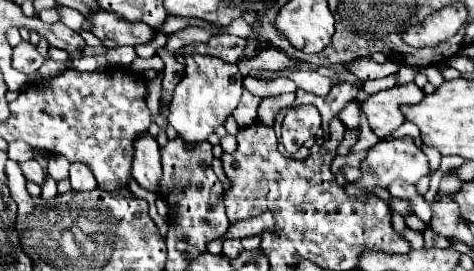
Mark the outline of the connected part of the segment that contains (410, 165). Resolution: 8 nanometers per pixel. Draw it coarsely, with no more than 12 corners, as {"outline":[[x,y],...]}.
{"outline":[[411,137],[375,143],[345,193],[367,199],[401,179],[427,175],[427,157]]}

